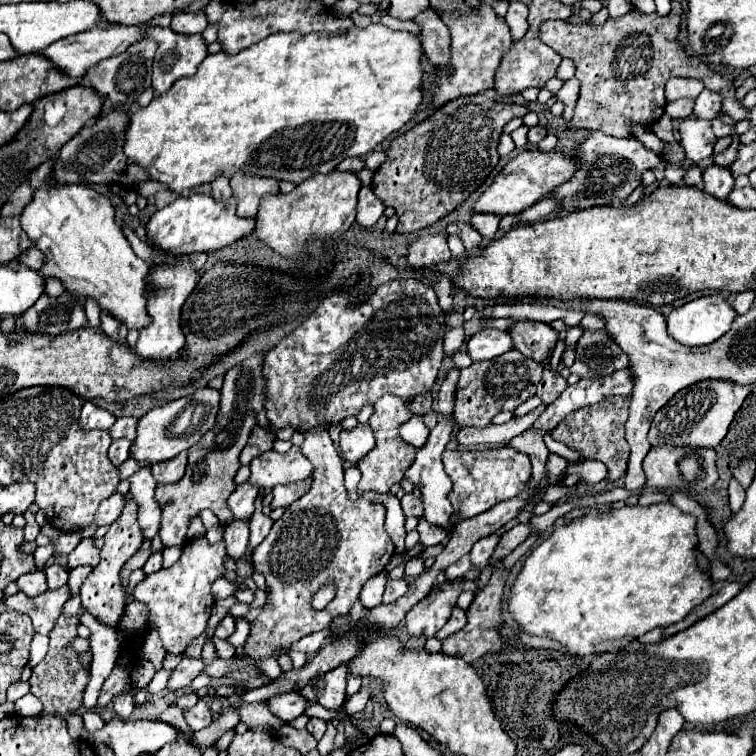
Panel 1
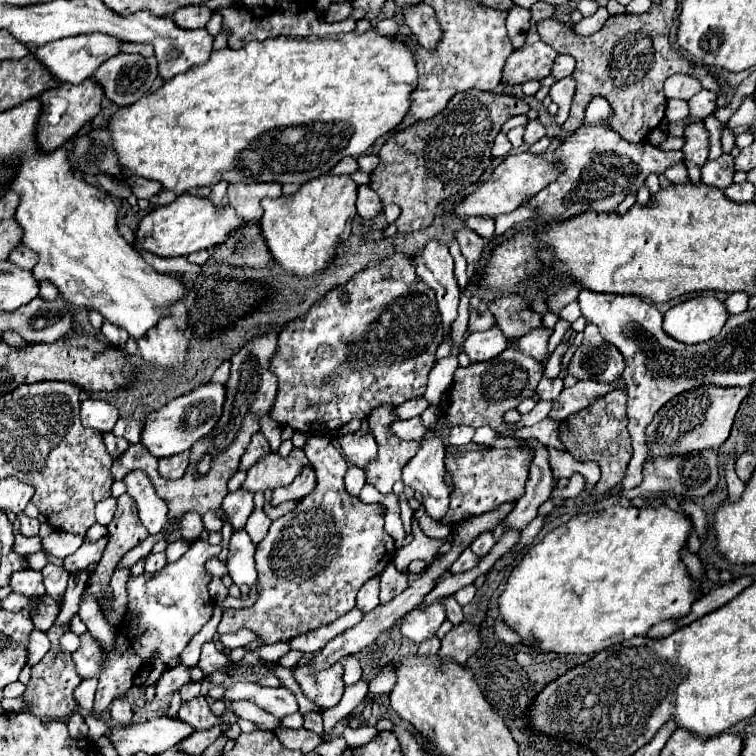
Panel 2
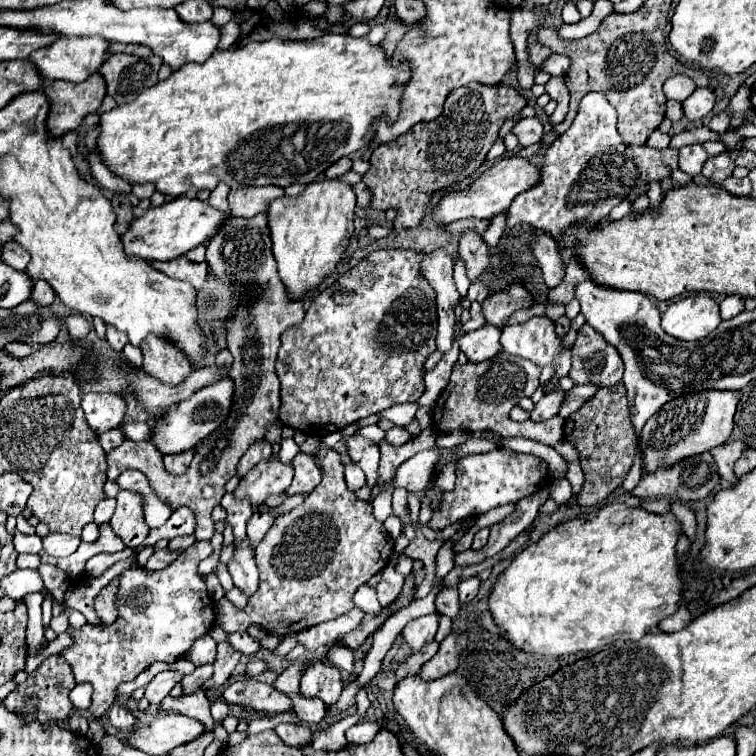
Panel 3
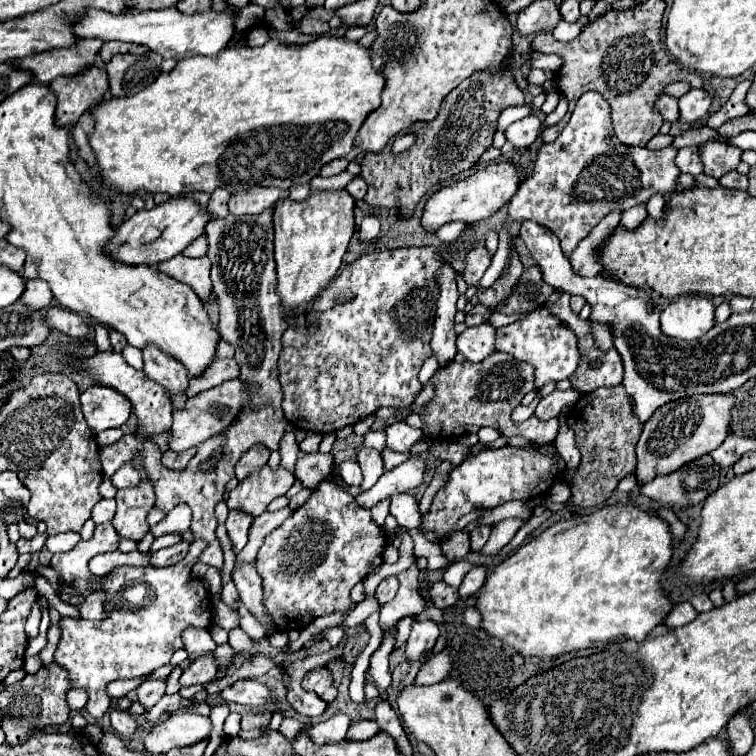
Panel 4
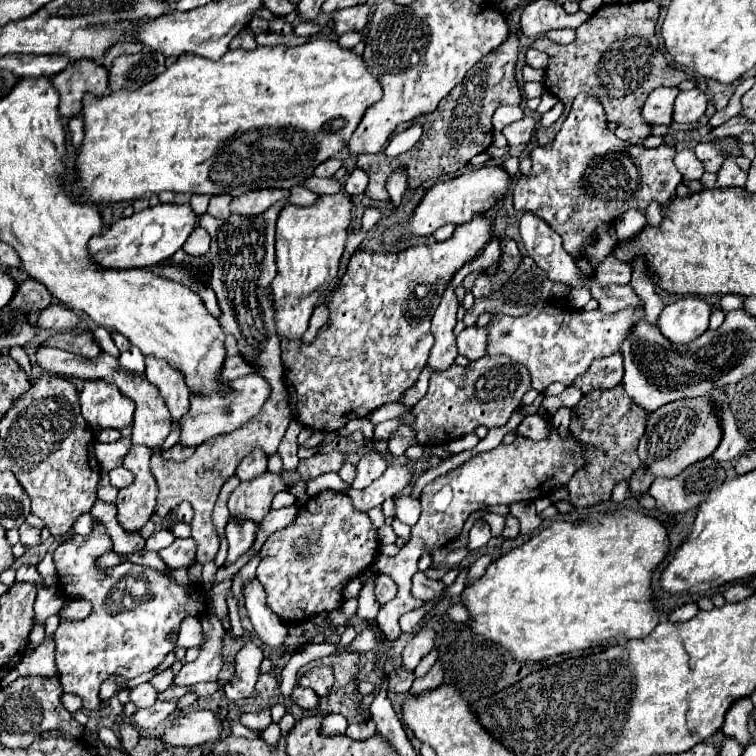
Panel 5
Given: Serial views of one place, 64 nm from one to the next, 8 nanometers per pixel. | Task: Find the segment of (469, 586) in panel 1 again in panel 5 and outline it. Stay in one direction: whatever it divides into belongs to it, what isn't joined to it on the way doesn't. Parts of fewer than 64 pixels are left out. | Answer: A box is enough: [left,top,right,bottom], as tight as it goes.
[402,628,436,670]

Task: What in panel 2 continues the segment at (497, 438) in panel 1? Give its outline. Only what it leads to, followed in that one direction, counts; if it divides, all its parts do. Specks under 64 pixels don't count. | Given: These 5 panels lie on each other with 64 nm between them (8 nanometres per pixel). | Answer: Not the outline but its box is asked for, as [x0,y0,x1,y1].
[448,400,552,448]

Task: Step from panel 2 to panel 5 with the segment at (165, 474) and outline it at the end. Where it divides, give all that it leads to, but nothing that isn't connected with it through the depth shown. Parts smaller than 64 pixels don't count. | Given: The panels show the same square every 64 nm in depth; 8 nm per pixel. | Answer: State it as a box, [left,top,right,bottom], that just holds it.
[162,444,194,462]

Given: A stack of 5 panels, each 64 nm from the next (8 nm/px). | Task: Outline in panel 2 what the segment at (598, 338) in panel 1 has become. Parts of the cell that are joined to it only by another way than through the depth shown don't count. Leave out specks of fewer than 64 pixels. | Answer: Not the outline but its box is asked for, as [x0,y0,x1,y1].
[568,324,624,382]

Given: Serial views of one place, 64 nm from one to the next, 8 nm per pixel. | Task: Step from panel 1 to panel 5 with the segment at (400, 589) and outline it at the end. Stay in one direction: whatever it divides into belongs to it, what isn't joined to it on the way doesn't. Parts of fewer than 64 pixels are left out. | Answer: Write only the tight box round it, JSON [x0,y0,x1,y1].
[376,574,398,604]

